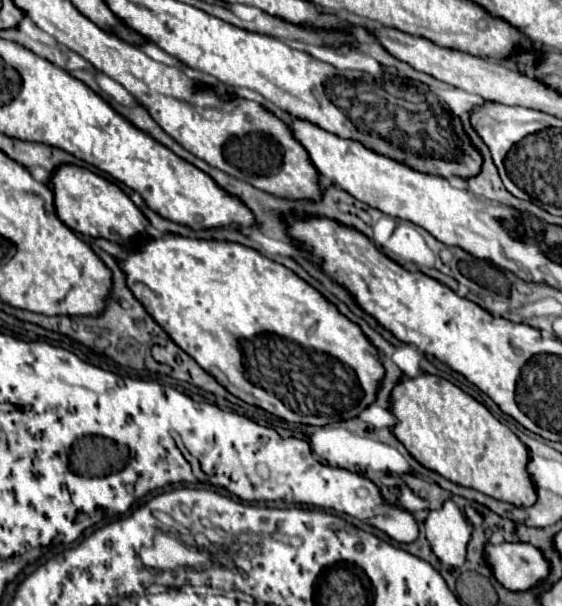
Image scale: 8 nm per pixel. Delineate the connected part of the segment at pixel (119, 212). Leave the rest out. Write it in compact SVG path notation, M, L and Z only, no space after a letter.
M59 165L55 173L51 173L51 189L55 197L55 213L59 219L89 237L103 237L119 245L127 245L139 235L143 235L147 219L135 207L135 203L111 181L103 179L101 175L77 167L77 165Z

